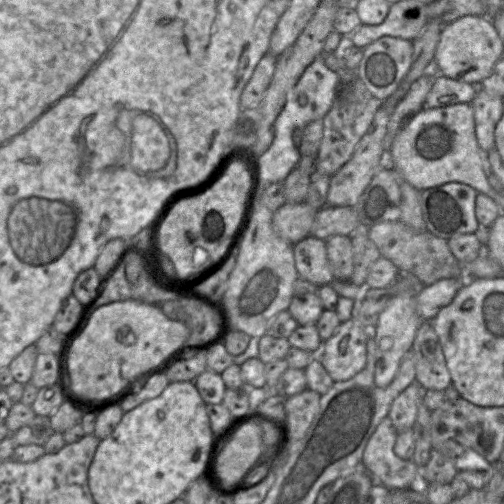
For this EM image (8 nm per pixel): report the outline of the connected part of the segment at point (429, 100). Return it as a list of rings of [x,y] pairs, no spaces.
[[[437,75],[425,100],[425,108],[439,108],[458,103],[471,103],[479,86]]]

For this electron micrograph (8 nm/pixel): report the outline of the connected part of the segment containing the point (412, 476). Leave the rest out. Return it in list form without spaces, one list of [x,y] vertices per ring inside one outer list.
[[[386,416],[376,427],[366,444],[360,468],[366,470],[373,479],[377,479],[390,490],[414,491],[419,494],[426,494],[429,483],[424,478],[421,469],[413,460],[401,459],[394,452],[397,436],[398,431],[391,419]]]

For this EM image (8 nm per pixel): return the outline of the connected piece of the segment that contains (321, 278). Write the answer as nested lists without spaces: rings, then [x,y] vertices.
[[[309,235],[293,246],[293,254],[299,277],[317,286],[332,283],[334,276],[327,258],[326,241]]]

